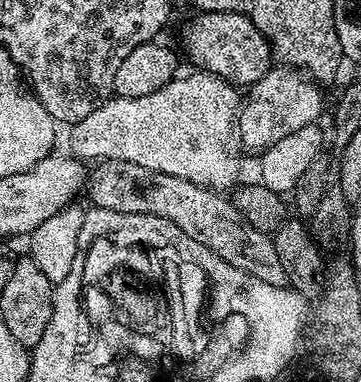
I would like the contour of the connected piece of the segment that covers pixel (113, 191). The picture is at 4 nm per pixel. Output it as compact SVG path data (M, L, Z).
M103 160L96 166L99 167L93 170L89 182L92 207L167 219L176 230L185 232L192 243L201 244L213 252L218 261L239 273L254 275L274 287L284 287L287 277L277 257L274 239L253 228L230 197L189 180L181 180L181 176L169 176L165 172L141 168L132 162Z

